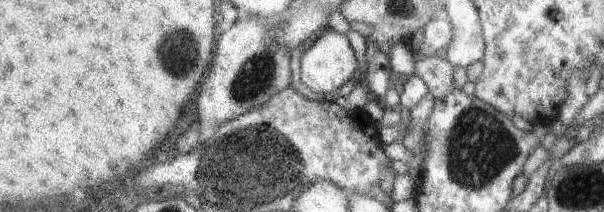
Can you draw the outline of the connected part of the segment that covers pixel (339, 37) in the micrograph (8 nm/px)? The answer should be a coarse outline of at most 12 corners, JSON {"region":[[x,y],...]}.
{"region":[[326,30],[296,57],[302,86],[335,91],[359,61],[346,37]]}

